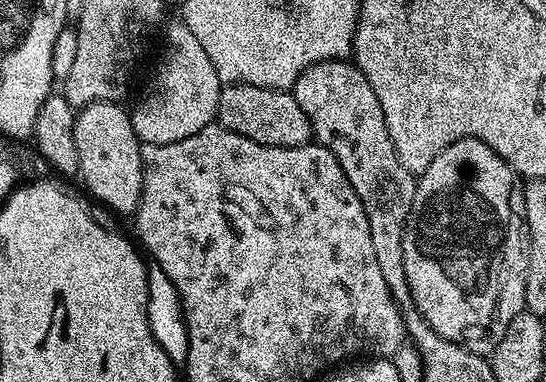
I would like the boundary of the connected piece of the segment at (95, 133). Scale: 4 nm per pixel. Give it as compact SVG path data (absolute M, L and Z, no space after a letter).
M94 100L76 113L75 150L79 150L79 180L101 204L113 212L136 213L143 190L141 141L133 129L133 117L112 100Z

